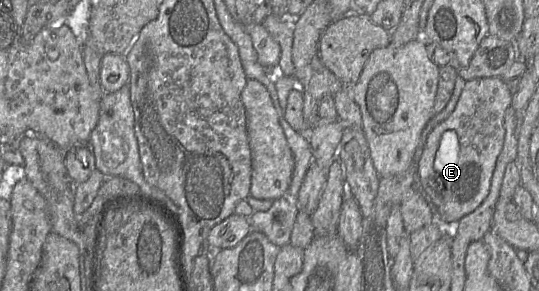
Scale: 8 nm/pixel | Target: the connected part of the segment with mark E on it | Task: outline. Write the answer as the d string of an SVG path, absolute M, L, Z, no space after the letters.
M501 78L468 80L451 115L428 135L418 165L419 182L446 223L457 223L488 195L496 160L504 143L504 118L511 99L512 91Z

